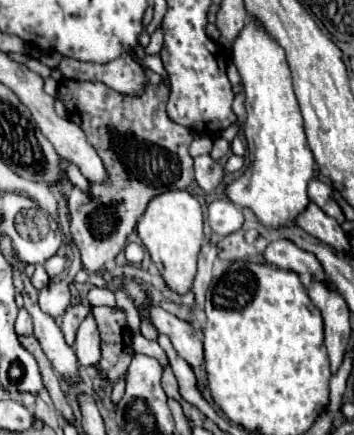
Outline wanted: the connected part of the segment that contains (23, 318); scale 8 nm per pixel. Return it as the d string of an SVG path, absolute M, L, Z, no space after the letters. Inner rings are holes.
M24 307L18 311L16 333L18 335L32 335L32 319L30 319L30 315L28 315L28 311Z

